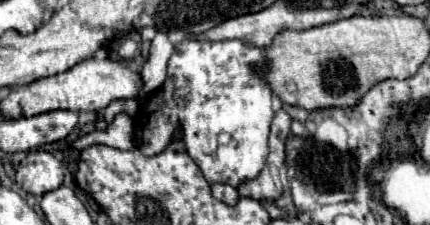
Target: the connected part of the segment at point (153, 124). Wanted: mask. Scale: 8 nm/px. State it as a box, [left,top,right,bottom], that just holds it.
[134,32,272,186]

